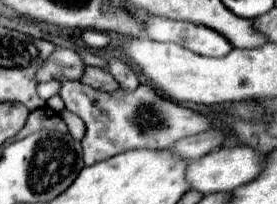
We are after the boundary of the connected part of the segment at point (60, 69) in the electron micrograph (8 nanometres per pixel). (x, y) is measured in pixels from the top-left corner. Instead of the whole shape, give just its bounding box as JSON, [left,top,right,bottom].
[39,48,85,82]

